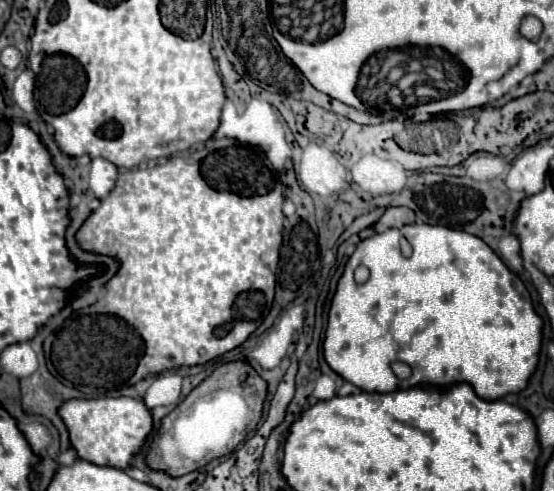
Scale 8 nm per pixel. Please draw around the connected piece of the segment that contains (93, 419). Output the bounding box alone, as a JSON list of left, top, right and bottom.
[60,396,152,468]

